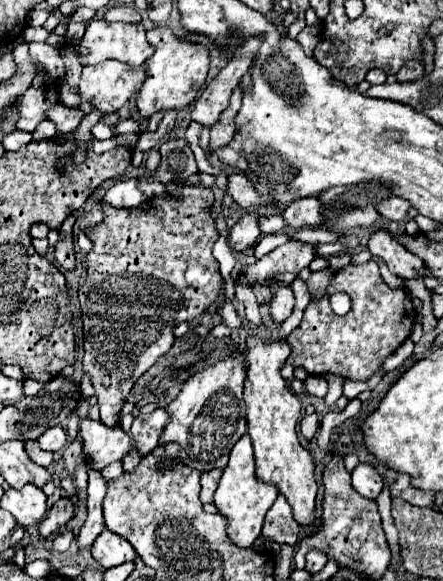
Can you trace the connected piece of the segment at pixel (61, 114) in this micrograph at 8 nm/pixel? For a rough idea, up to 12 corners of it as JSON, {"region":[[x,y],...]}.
{"region":[[60,103],[46,111],[46,119],[62,135],[72,133],[84,113]]}

